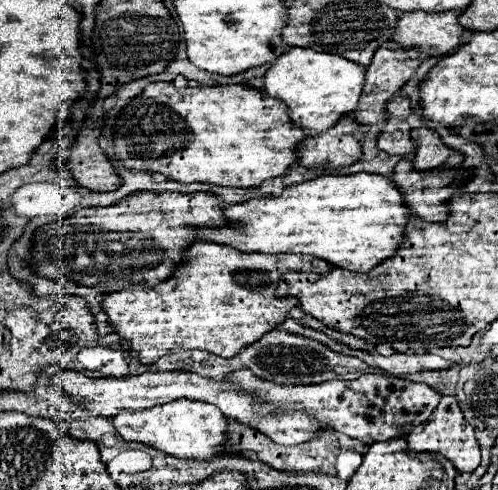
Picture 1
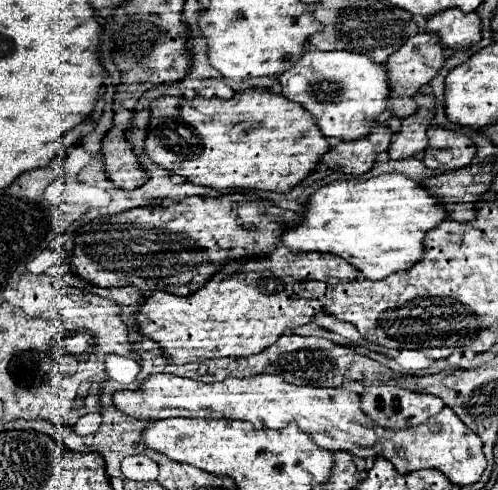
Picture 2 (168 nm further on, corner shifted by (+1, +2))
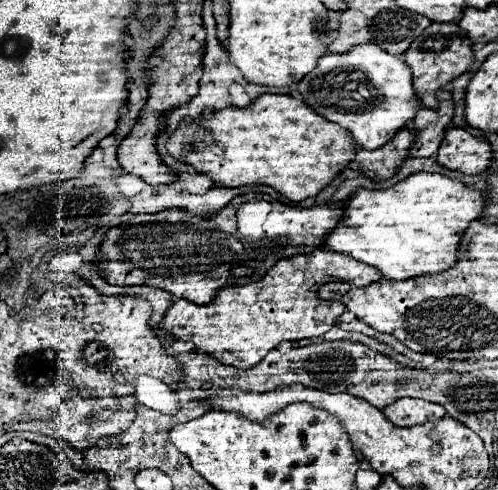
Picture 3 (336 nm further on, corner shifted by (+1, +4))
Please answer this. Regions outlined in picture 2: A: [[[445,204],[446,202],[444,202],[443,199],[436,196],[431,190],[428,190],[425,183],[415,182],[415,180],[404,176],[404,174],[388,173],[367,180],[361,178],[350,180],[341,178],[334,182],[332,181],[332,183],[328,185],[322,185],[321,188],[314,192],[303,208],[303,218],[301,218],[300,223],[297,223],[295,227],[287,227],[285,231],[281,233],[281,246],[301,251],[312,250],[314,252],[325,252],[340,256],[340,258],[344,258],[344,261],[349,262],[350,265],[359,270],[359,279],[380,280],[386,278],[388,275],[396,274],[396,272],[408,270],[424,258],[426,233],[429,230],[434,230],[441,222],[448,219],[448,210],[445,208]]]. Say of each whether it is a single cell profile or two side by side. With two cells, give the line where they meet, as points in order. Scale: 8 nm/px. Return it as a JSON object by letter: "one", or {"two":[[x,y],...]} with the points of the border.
{"A":"one"}

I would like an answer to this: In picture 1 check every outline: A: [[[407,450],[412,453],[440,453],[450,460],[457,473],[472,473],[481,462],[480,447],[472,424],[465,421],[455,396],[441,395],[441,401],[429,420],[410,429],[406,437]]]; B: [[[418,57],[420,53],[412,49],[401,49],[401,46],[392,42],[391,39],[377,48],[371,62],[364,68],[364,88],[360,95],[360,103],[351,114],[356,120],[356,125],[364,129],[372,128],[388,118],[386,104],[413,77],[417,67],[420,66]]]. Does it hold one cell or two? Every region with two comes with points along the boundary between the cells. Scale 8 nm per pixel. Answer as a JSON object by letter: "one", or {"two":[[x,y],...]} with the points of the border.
{"A":"one","B":"one"}

